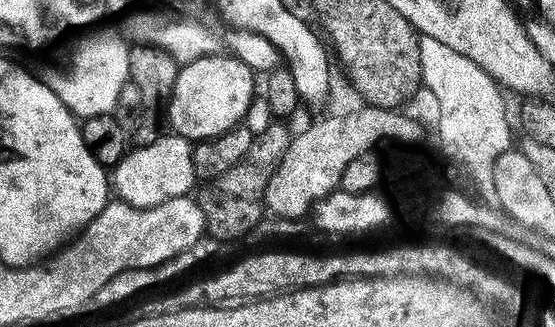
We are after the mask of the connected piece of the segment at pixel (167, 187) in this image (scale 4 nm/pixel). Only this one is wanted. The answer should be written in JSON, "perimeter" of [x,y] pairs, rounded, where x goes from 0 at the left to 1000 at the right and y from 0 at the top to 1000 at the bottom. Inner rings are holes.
{"perimeter":[[[315,404],[285,416],[268,446],[232,456],[223,486],[200,523],[198,569],[213,590],[214,615],[232,618],[249,636],[270,636],[308,606],[328,606],[348,590],[357,547],[346,486],[348,437]]]}

